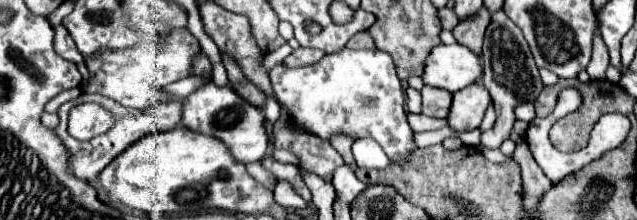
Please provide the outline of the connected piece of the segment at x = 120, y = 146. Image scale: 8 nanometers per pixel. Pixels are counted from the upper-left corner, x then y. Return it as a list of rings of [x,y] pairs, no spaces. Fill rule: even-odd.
[[[80,94],[76,100],[72,102],[66,102],[60,106],[58,110],[58,116],[60,116],[60,124],[56,126],[56,134],[58,138],[62,140],[62,144],[66,146],[68,150],[68,170],[70,174],[74,174],[78,180],[84,180],[88,184],[94,184],[98,174],[122,152],[126,150],[132,142],[140,140],[142,136],[146,134],[152,134],[152,132],[166,132],[166,130],[172,130],[178,126],[180,122],[180,116],[182,116],[182,104],[180,100],[172,100],[172,102],[166,102],[166,104],[156,104],[156,106],[150,106],[146,108],[144,112],[140,110],[132,110],[132,108],[122,108],[120,104],[116,104],[114,100],[110,98],[104,98],[104,96],[94,96],[94,94]],[[84,102],[96,102],[100,106],[106,106],[106,110],[110,110],[114,114],[114,126],[106,132],[106,134],[100,134],[98,138],[94,140],[86,140],[86,142],[80,142],[76,138],[72,138],[66,130],[66,124],[68,124],[68,112],[72,106],[76,104],[84,104]]]

